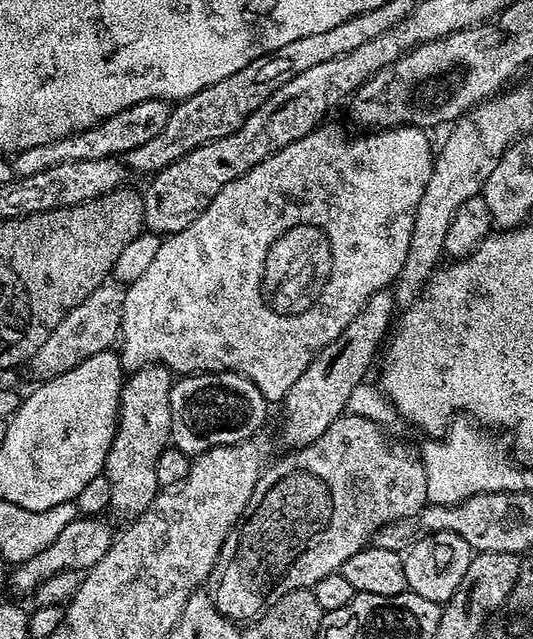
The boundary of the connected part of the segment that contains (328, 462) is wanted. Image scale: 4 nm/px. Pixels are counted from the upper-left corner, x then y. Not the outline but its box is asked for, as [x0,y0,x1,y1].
[206,415,428,622]

